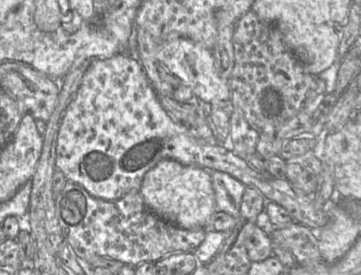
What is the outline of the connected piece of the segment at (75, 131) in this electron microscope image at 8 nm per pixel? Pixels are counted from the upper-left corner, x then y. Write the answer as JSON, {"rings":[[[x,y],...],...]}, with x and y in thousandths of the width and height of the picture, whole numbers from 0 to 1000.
{"rings":[[[366,185],[255,218],[169,447],[155,527],[155,611],[172,622],[188,658],[224,673],[255,713],[319,727],[363,691],[388,691],[399,636],[452,578],[629,629],[681,680],[715,687],[742,731],[789,756],[812,804],[867,840],[881,840],[909,807],[903,771],[873,749],[864,713],[814,684],[792,647],[767,651],[740,625],[701,618],[676,578],[623,542],[615,524],[576,520],[540,498],[515,455],[485,440],[440,371],[432,331]]]}

